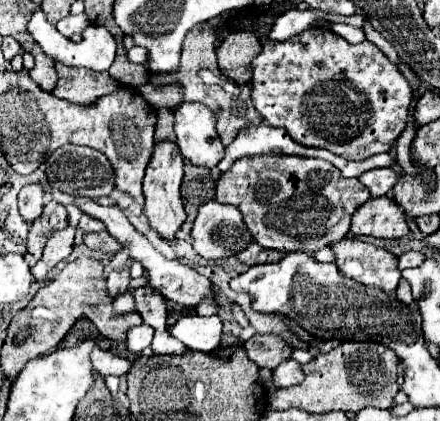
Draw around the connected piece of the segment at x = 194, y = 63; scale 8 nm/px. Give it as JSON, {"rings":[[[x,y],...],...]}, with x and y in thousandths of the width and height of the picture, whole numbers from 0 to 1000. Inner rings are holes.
{"rings":[[[466,52],[448,57],[420,86],[420,100],[416,100],[416,114],[411,114],[411,152],[407,152],[407,162],[398,171],[384,171],[384,176],[343,176],[339,195],[352,209],[398,200],[398,204],[411,209],[420,242],[457,242],[457,247],[466,247],[489,271],[489,280],[493,280],[493,318],[498,318],[507,347],[516,347],[552,299],[589,295],[593,276],[575,257],[575,242],[570,242],[570,228],[566,228],[570,209],[566,204],[539,204],[539,200],[520,195],[520,190],[511,190],[502,181],[502,171],[493,162],[493,133],[489,133],[489,95],[493,95],[489,71],[493,71],[493,62],[470,62]]]}

